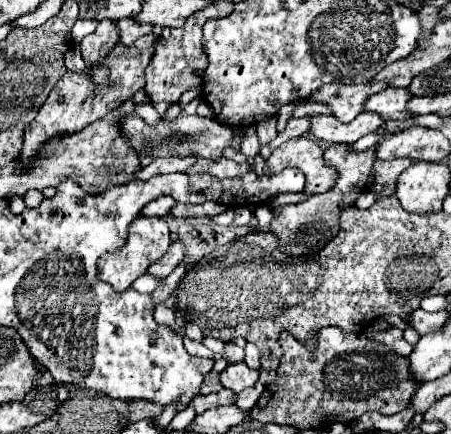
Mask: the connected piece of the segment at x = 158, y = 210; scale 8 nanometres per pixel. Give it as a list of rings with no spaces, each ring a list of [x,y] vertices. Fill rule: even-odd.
[[[164,195],[156,201],[150,201],[150,205],[142,211],[142,215],[146,215],[146,217],[166,217],[166,215],[170,215],[170,209],[174,205],[176,205],[176,201],[168,195]]]

